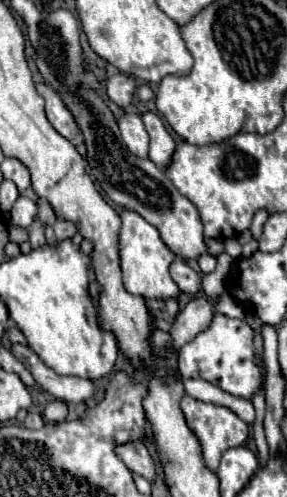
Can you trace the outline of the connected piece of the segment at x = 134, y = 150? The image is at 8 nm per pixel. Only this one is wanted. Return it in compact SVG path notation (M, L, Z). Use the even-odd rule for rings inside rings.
M124 113L118 117L118 125L128 151L140 159L148 159L148 133L142 125L140 115Z

